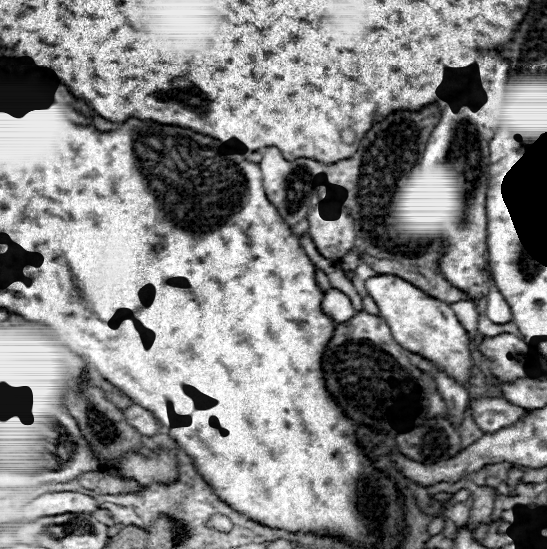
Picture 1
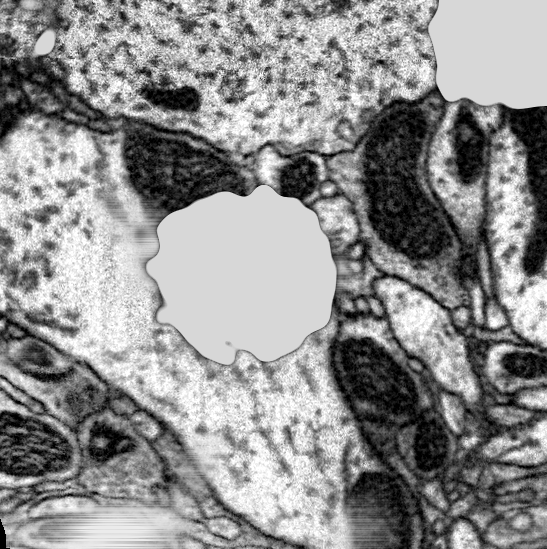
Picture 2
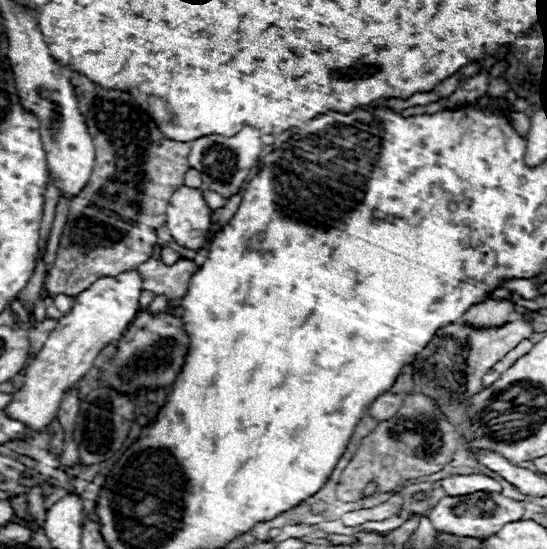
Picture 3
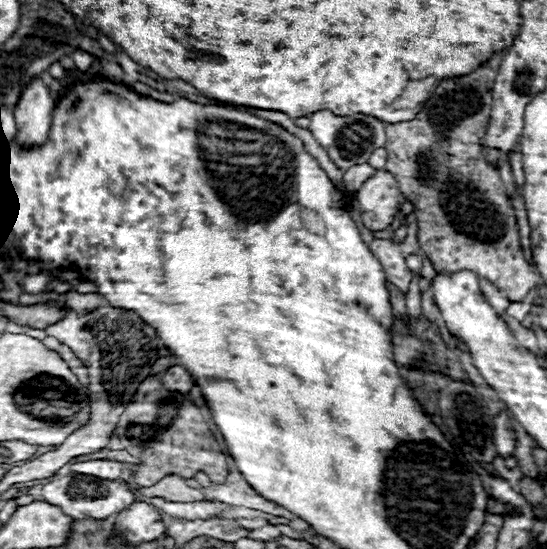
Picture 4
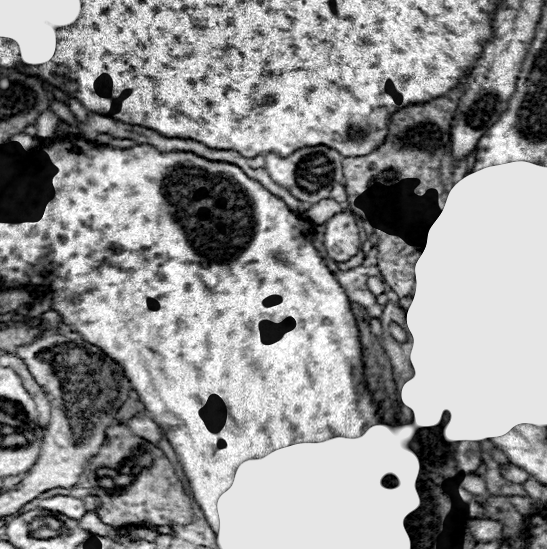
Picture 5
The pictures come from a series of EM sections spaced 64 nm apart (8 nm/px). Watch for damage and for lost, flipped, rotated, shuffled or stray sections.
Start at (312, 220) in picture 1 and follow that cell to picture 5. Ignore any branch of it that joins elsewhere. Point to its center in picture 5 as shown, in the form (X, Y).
(342, 235)

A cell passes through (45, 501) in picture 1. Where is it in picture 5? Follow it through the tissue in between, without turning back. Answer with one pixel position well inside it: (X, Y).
(74, 509)

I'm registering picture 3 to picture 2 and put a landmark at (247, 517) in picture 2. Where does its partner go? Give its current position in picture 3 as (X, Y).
(292, 494)

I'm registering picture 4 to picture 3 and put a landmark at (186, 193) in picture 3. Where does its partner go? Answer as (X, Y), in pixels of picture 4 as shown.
(380, 172)

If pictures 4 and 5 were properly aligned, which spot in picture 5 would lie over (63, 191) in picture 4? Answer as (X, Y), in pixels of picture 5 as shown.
(16, 232)

